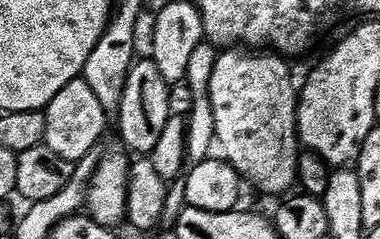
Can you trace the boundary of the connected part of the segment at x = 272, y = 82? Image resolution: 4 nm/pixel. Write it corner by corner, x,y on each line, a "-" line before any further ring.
235,46
220,51
215,58
213,74
209,78
209,123
215,131
222,159
238,170
240,177
263,192
283,194
296,183
296,168
301,145
295,130
297,84
291,81
291,68
282,55
271,50
243,50

